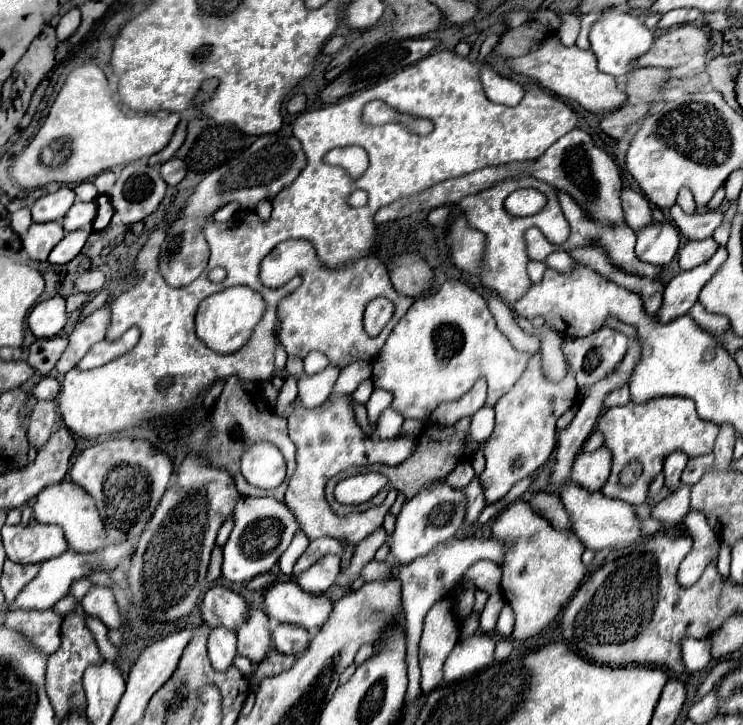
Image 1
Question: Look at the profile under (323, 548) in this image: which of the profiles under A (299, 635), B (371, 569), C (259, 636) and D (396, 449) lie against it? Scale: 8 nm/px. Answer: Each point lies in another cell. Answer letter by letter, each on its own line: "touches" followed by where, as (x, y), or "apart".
A: apart
B: apart
C: apart
D: touches (327, 536)

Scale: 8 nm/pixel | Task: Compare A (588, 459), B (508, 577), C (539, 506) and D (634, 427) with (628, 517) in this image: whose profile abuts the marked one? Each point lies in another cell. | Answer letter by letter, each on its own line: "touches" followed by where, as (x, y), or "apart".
A: touches (583, 487)
B: touches (578, 538)
C: touches (568, 512)
D: touches (617, 498)

